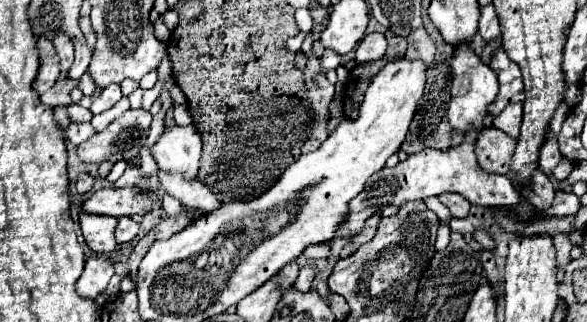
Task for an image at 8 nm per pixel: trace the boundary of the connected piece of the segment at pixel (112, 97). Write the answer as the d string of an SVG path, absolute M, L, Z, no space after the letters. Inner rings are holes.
M109 85L109 87L103 89L103 93L101 93L97 99L93 99L91 111L93 111L95 115L97 115L97 113L103 113L103 111L111 109L111 107L121 99L121 97L123 97L123 95L121 95L119 85Z

